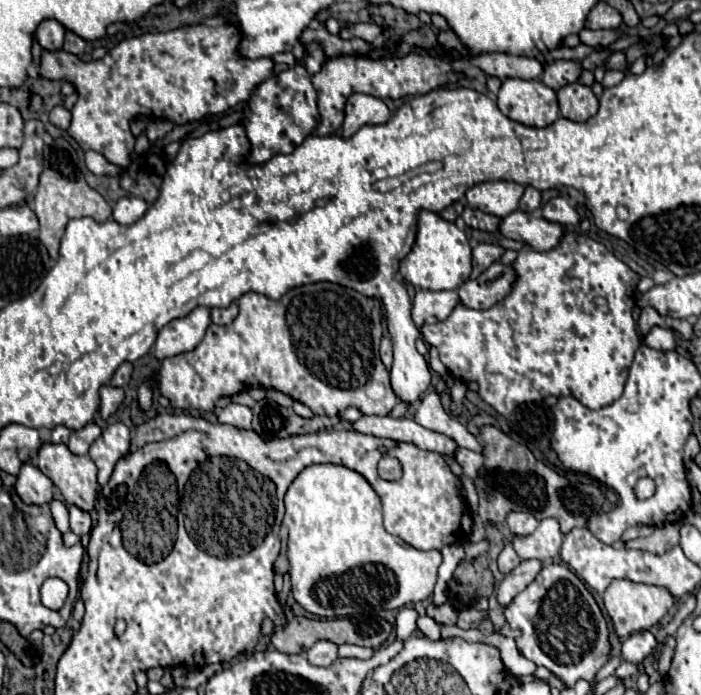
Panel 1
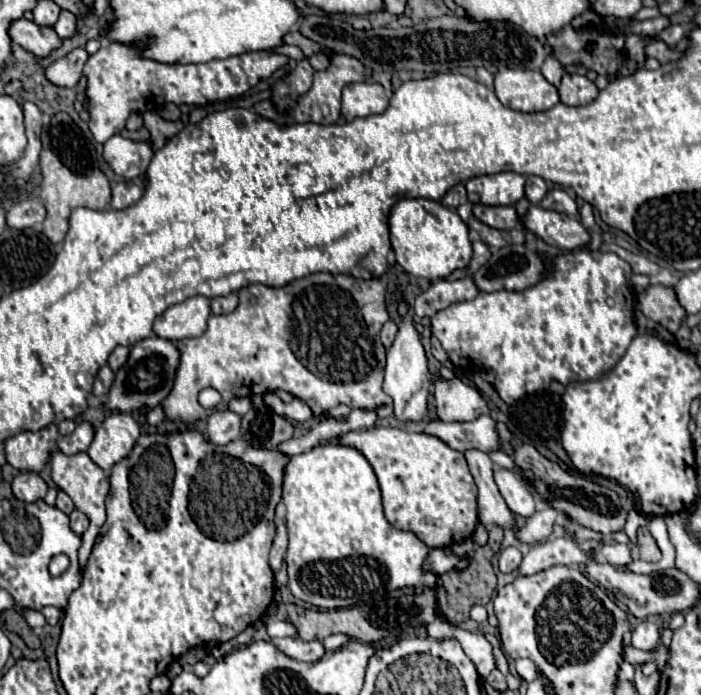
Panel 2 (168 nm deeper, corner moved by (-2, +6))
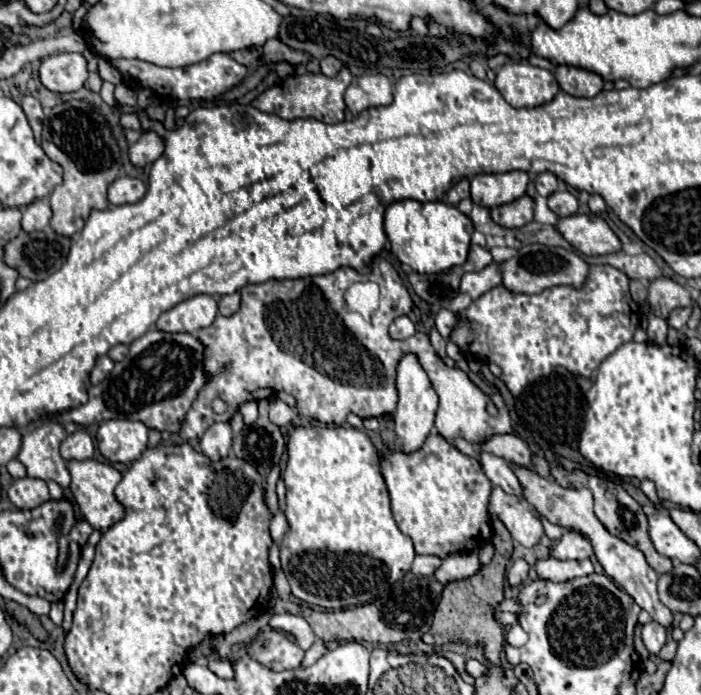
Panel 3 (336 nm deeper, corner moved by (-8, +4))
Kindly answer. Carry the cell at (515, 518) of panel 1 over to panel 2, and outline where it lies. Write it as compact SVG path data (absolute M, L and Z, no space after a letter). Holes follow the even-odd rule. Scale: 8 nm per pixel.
M508 469L494 471L494 479L500 489L500 495L504 497L506 505L510 507L512 513L516 513L524 519L530 517L532 513L536 513L536 501L532 497L532 493L512 471L508 471Z

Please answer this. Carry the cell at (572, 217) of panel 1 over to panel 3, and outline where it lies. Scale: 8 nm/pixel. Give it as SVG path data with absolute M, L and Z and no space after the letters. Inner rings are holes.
M556 191L548 197L548 207L558 217L570 217L578 211L578 199L570 191Z

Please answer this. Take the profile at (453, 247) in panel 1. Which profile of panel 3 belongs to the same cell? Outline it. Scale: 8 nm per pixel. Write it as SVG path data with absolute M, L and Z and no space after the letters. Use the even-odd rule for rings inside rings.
M396 201L384 213L384 231L392 245L392 253L418 273L440 273L450 267L462 265L468 257L472 221L458 211L456 205L442 201Z

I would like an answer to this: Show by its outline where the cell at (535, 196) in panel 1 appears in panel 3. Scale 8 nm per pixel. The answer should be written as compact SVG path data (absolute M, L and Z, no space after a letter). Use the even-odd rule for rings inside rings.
M540 173L536 175L536 191L542 197L548 197L558 189L558 177L554 173Z

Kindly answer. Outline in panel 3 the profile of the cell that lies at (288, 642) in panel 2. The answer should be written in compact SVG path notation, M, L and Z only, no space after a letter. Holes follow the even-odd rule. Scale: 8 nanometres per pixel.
M258 631L258 635L250 643L234 645L232 651L238 651L244 647L252 659L258 663L264 663L264 667L272 671L284 671L284 669L296 669L304 657L304 651L296 645L292 637L288 637L284 631Z

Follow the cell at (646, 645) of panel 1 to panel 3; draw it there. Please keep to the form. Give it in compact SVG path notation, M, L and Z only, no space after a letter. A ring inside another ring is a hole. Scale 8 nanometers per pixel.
M646 623L644 629L642 629L642 639L644 639L644 645L648 647L650 653L658 655L662 645L666 643L666 629L660 625L660 623Z

